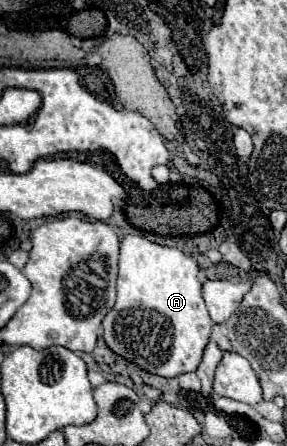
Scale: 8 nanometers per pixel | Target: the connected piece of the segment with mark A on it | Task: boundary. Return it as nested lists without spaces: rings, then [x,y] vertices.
[[[145,234],[126,235],[121,240],[117,302],[103,318],[107,346],[151,374],[173,378],[197,370],[211,328],[195,258],[177,248],[155,244]]]

